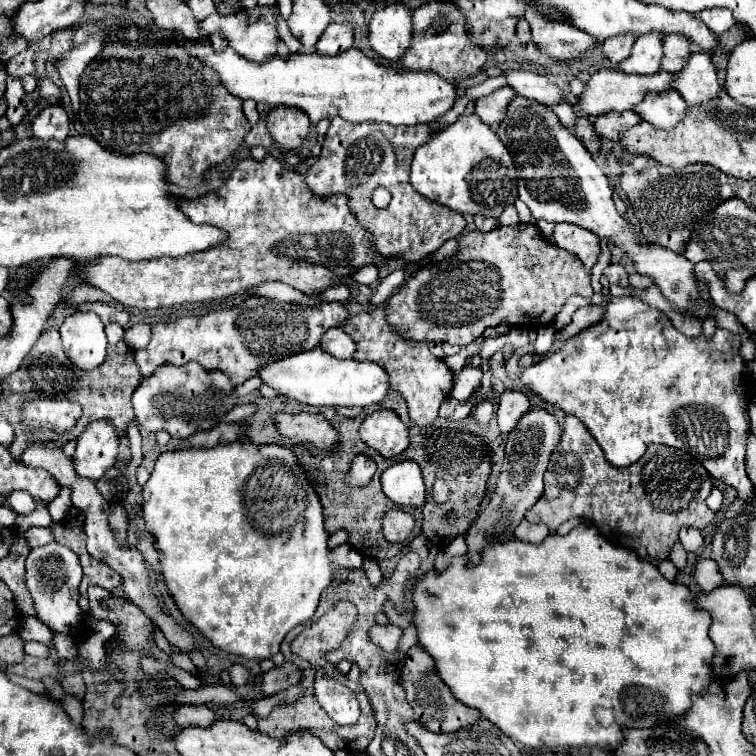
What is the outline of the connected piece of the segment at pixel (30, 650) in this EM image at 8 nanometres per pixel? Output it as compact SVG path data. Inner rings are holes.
M26 641L24 651L32 657L50 657L50 649L44 643L36 643L36 641Z

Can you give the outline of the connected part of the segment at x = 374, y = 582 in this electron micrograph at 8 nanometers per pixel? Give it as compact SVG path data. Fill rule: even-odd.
M365 558L362 568L365 570L369 583L373 587L377 587L383 581L383 574L376 559Z

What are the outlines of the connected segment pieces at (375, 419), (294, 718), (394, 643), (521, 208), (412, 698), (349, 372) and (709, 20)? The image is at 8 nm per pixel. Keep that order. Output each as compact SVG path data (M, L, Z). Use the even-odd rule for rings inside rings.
M378 409L370 413L360 425L360 437L382 457L400 455L410 443L408 427L392 409Z
M296 653L296 655L301 656L301 658L304 657L305 660L308 659L313 666L311 669L304 669L304 673L302 673L302 681L300 681L300 683L302 683L302 687L304 687L304 695L302 695L296 703L274 707L272 713L270 713L270 717L258 721L260 731L266 733L266 735L270 735L270 737L286 737L286 735L292 733L292 731L312 731L312 733L314 733L316 737L320 737L320 741L322 741L328 749L332 749L332 751L334 751L334 749L346 749L348 753L354 753L354 751L364 753L366 747L368 747L368 743L372 741L374 731L376 731L374 711L372 711L372 705L368 703L368 697L364 695L364 689L362 689L358 683L352 683L352 681L348 681L344 675L336 673L334 667L328 669L330 675L336 675L336 681L344 683L348 689L352 689L352 691L356 693L356 697L358 697L358 701L360 701L360 707L362 707L362 715L360 715L360 719L358 719L356 725L338 725L338 723L334 723L334 721L328 717L328 713L326 713L324 709L320 709L320 705L318 705L316 699L314 699L314 693L312 693L315 681L314 667L323 667L323 665L326 665L326 660L322 658L320 653Z
M375 624L369 631L370 639L376 643L380 649L392 653L398 647L398 641L402 637L402 629L398 629L396 625L378 625Z
M517 199L514 203L516 210L518 211L519 220L521 223L530 223L536 225L536 219L531 215L530 210L524 202Z
M414 645L408 651L406 659L404 659L402 687L406 689L408 703L414 709L416 721L420 725L424 725L432 733L454 733L454 731L460 731L464 727L472 727L474 723L480 721L480 713L478 711L472 711L470 707L464 707L460 701L456 701L452 697L448 687L444 687L444 683L440 683L440 677L436 675L432 657L428 653L424 653L424 649L418 647L418 645Z
M320 347L266 363L258 369L258 377L276 389L278 395L292 397L312 407L368 407L382 401L382 397L388 393L388 375L380 365L370 361L336 359L320 351Z
M718 7L708 9L708 11L702 11L698 17L700 17L700 19L706 23L706 27L708 27L712 33L716 33L716 35L726 33L726 31L736 23L734 17L732 17L732 11L728 11L728 9L718 9Z

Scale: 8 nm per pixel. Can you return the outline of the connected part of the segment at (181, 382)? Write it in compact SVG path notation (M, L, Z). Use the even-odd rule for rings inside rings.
M162 367L152 379L142 379L132 395L136 423L146 431L168 431L174 439L186 439L196 431L208 431L216 419L230 411L238 397L232 393L236 385L222 371L206 371L204 367Z

